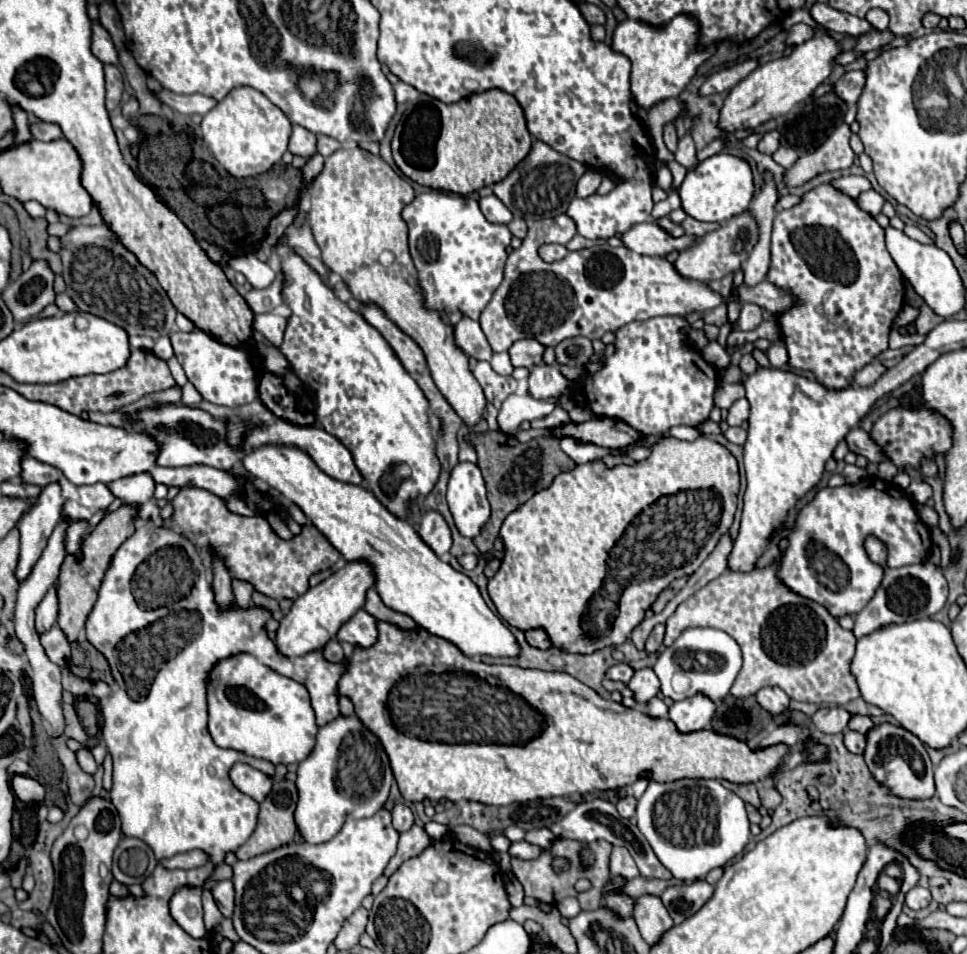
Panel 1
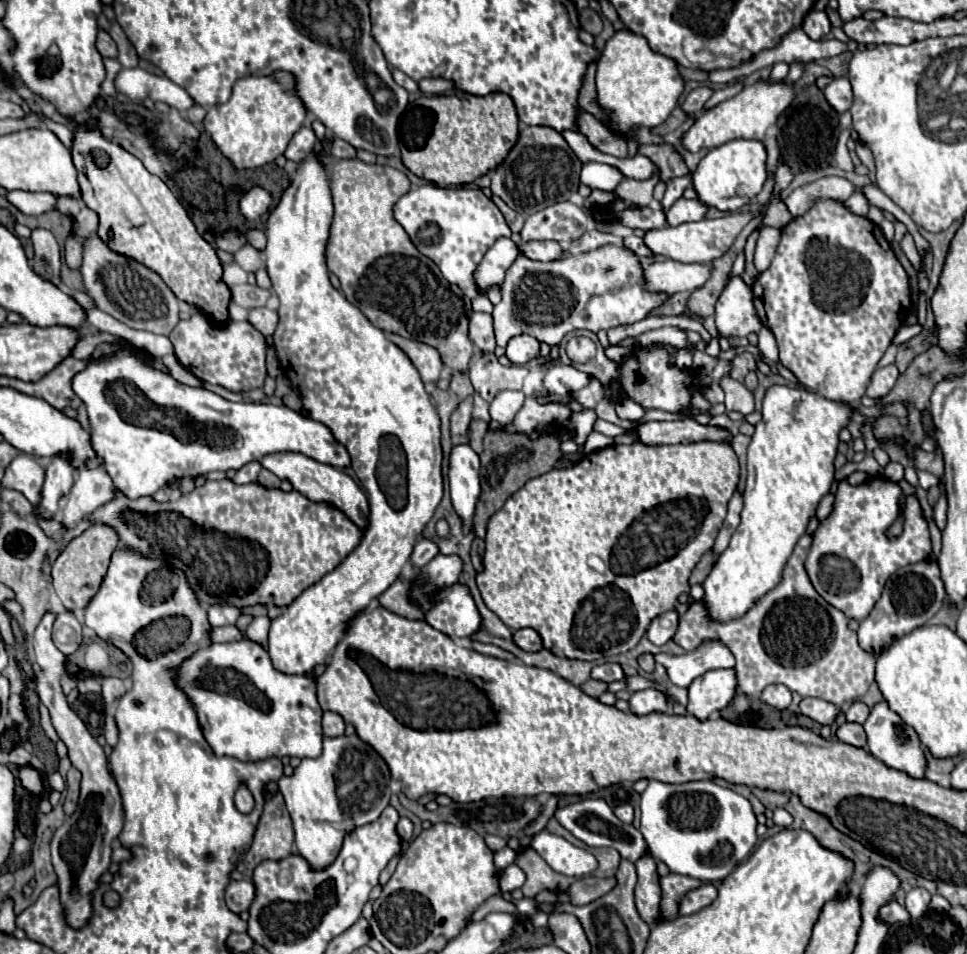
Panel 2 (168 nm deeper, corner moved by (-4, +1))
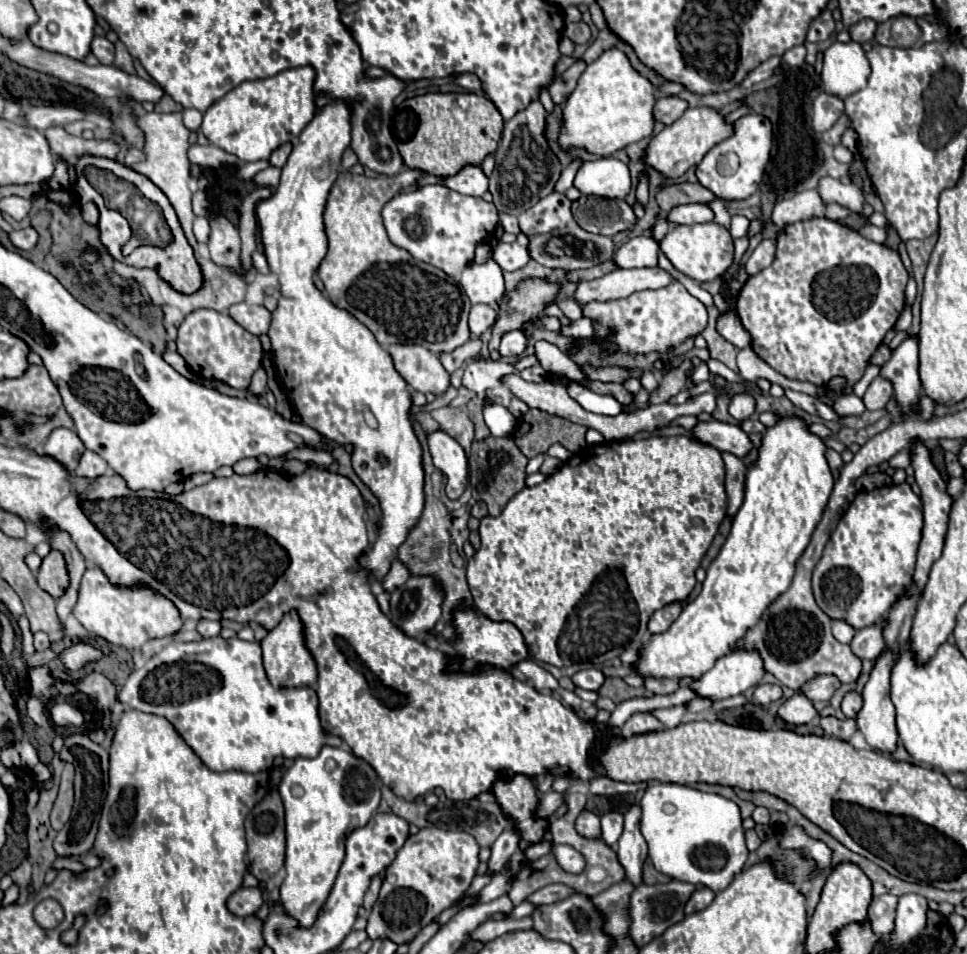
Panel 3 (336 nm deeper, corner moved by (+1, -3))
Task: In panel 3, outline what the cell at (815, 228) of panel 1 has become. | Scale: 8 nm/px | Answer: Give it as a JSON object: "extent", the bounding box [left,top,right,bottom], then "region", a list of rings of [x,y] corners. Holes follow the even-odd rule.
{"extent":[736,217,908,393],"region":[[[814,217],[782,229],[774,263],[748,277],[738,293],[736,313],[752,337],[754,353],[772,369],[788,379],[816,385],[824,385],[840,375],[848,379],[848,393],[852,393],[852,385],[862,377],[868,359],[904,309],[906,283],[908,271],[896,249],[868,241],[858,231],[828,217]]]}

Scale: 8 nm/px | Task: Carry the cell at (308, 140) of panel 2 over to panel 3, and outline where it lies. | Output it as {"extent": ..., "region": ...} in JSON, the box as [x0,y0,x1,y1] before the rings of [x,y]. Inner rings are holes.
{"extent":[270,143,292,167],"region":[[[286,143],[286,145],[282,145],[282,147],[278,147],[272,155],[270,155],[270,165],[272,167],[284,167],[284,163],[286,163],[286,159],[288,159],[288,155],[290,155],[290,151],[292,151],[292,145],[290,143]]]}

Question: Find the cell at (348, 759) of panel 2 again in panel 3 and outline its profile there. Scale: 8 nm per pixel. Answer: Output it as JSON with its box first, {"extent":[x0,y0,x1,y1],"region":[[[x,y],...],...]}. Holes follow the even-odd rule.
{"extent":[278,745,382,929],"region":[[[328,745],[322,747],[318,757],[314,759],[298,757],[294,765],[284,773],[278,785],[278,793],[282,795],[286,807],[286,877],[280,885],[280,903],[286,915],[294,917],[304,929],[310,929],[314,925],[322,905],[326,903],[326,897],[330,895],[338,869],[344,861],[346,837],[354,829],[364,827],[374,815],[380,803],[380,785],[382,783],[376,771],[364,759],[358,759],[354,753],[342,747]]]}

